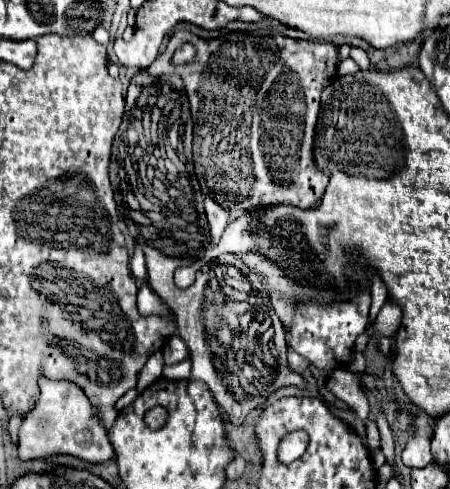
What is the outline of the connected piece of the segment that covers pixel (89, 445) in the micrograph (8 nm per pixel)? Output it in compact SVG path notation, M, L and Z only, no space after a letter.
M44 377L40 379L40 399L20 427L18 451L22 459L68 453L88 463L102 463L114 455L104 425L98 421L96 411L88 403L82 389L68 381L50 381Z

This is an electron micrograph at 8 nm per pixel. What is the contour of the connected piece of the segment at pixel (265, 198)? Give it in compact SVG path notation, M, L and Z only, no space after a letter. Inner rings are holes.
M176 31L166 51L146 69L146 73L174 73L184 79L194 121L194 167L204 195L210 195L228 211L244 211L272 203L310 209L322 199L328 185L328 177L314 167L312 143L320 93L336 77L338 63L338 47L332 43L252 33L226 33L218 39L202 39L192 31ZM186 41L196 47L198 57L186 69L174 69L170 63L172 53Z

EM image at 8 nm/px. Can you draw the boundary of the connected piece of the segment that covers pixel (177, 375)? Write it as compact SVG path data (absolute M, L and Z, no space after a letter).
M182 361L182 363L176 363L176 365L165 365L162 377L170 381L188 379L190 377L190 361Z

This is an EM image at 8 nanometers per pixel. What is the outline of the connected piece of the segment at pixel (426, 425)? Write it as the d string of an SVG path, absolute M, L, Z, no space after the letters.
M420 411L416 415L416 427L412 437L408 439L400 461L402 465L406 465L408 469L418 469L418 467L426 467L428 463L432 463L432 455L430 455L430 435L432 435L432 419L430 415L426 415L424 411Z

